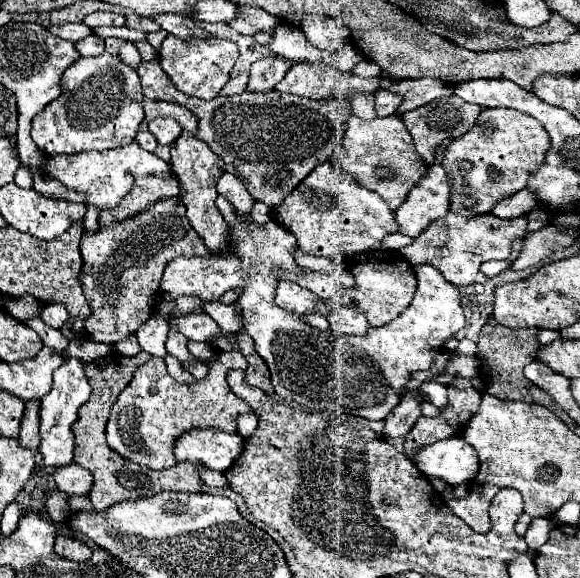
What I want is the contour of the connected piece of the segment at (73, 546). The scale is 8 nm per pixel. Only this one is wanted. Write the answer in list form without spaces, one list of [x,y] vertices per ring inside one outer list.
[[[58,536],[56,544],[54,544],[54,552],[66,560],[74,560],[74,562],[86,562],[92,556],[92,550],[82,544],[76,538],[70,536]]]

